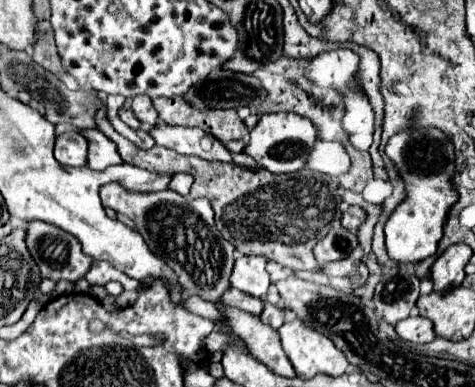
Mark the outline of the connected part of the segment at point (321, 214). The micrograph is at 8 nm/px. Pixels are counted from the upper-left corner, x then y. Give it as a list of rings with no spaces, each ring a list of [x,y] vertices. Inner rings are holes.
[[[101,122],[99,130],[117,144],[117,150],[123,158],[123,162],[145,168],[149,172],[157,172],[157,174],[191,174],[195,178],[189,198],[207,198],[211,202],[211,208],[215,212],[215,224],[217,230],[221,232],[223,238],[227,238],[235,250],[239,250],[241,254],[257,254],[257,256],[265,256],[267,260],[279,262],[291,270],[317,270],[319,264],[313,258],[313,246],[317,244],[317,240],[321,240],[329,228],[331,222],[335,218],[335,208],[337,208],[337,182],[333,176],[321,174],[321,172],[313,172],[303,168],[291,174],[271,174],[267,170],[243,170],[237,164],[229,166],[219,162],[217,166],[213,166],[213,162],[201,162],[201,158],[191,158],[191,156],[181,156],[169,148],[161,148],[161,146],[153,146],[151,150],[141,150],[137,148],[133,142],[129,142],[127,138],[123,138],[121,134],[115,132],[115,128],[111,126],[111,122]]]

